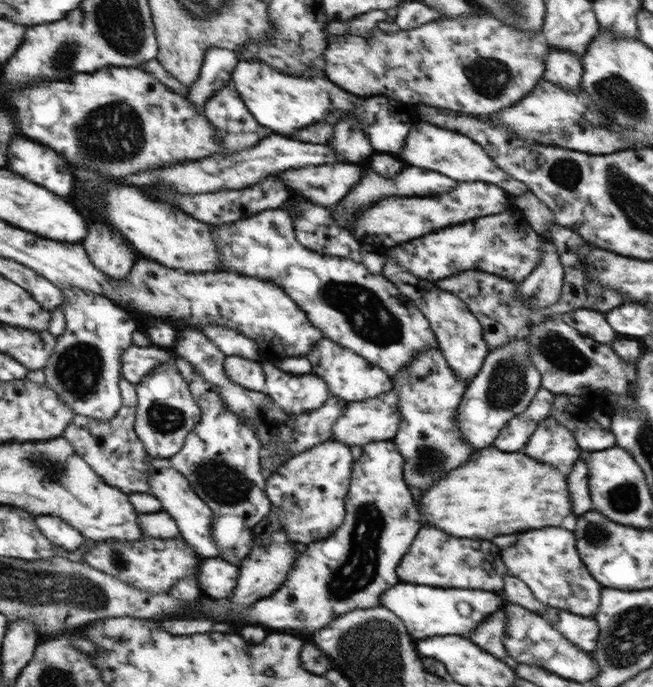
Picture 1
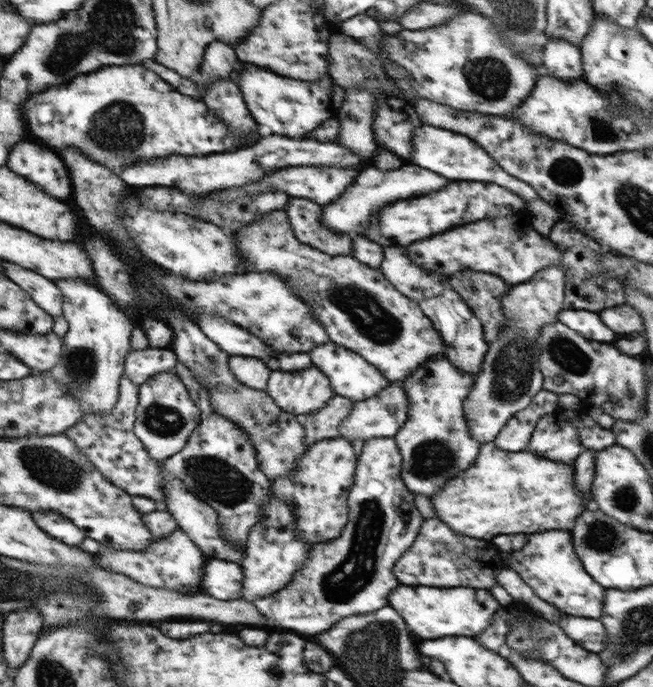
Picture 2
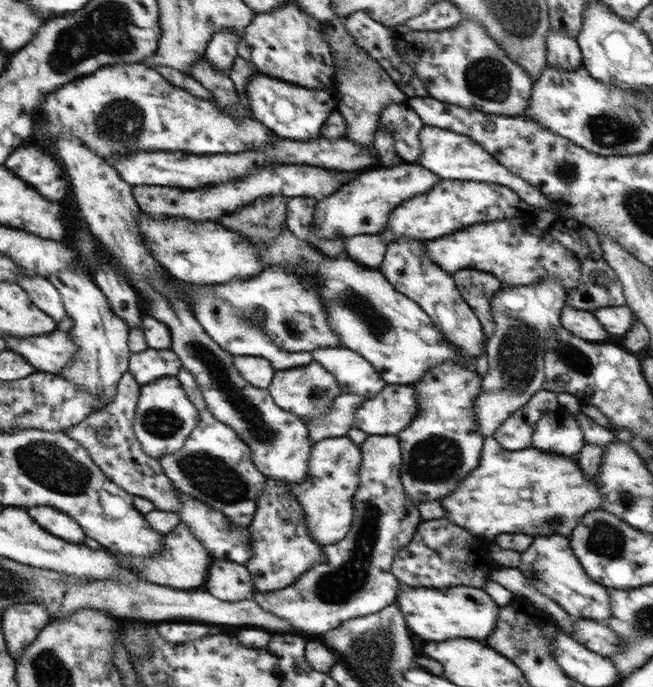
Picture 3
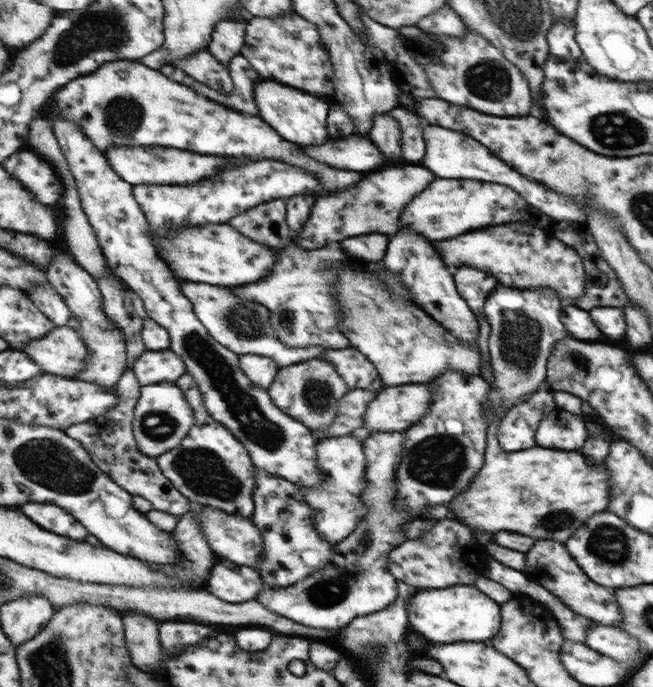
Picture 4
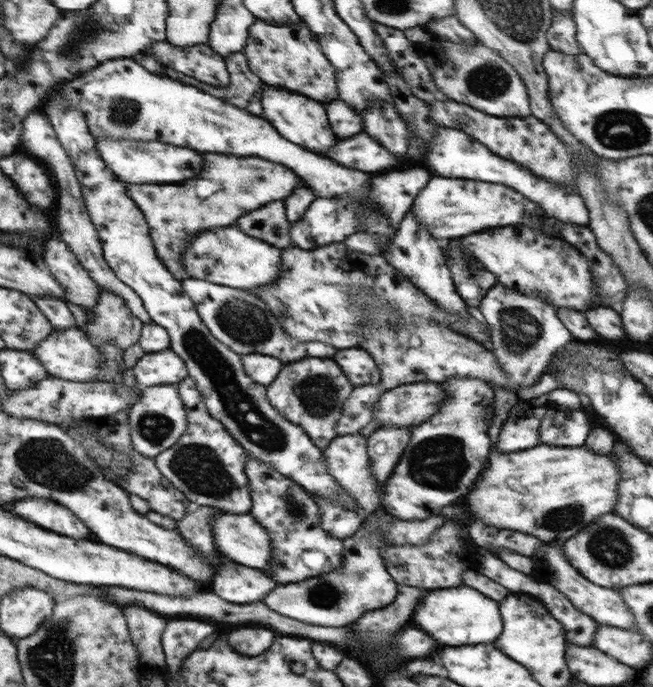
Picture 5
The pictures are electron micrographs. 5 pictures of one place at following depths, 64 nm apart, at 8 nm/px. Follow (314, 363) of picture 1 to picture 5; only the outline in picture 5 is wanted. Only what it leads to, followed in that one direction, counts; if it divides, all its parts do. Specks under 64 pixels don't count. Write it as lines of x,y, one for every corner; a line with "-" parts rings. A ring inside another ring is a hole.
357,347
336,349
331,356
348,377
353,387
361,385
379,385
380,371
376,362
367,351

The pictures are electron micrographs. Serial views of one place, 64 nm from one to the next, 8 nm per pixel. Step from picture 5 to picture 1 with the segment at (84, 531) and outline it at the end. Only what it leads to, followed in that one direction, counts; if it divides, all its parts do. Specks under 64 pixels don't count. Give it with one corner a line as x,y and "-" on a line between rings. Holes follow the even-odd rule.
37,516
37,524
41,526
41,532
55,544
67,548
68,551
77,550
83,542
85,535
57,516

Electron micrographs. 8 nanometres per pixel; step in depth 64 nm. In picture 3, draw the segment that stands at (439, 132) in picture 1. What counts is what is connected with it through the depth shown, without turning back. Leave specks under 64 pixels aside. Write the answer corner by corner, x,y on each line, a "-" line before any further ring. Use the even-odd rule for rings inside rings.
423,126
419,130
419,142
421,142
421,158
419,164
425,166
427,170
433,170
433,174
437,174
439,178
445,180
475,180
475,182
501,184
501,186
509,186
511,191
515,191
521,200
525,202
525,207
534,209
544,209
555,215
556,219
569,218
566,207
558,204
557,200
548,199
543,192
537,187
533,187
520,175
513,174
510,170
505,170
506,167
501,165
493,158
492,154
487,154
479,144
475,144
471,138
463,136
463,134
455,134
449,130
441,130
435,126

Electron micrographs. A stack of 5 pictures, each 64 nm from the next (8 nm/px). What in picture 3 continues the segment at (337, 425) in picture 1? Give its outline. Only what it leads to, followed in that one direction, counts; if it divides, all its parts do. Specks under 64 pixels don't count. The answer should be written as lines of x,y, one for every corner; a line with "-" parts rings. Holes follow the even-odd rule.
385,384
375,397
361,402
351,427
366,435
396,435
419,413
419,408
416,387

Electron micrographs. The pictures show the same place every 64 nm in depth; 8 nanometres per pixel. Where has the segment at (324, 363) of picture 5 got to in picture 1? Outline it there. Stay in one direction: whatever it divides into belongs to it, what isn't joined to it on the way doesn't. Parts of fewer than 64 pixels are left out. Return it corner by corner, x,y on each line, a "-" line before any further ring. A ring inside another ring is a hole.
274,360
261,363
265,375
263,392
281,410
292,416
319,409
331,396
328,385
315,373
289,374
274,366

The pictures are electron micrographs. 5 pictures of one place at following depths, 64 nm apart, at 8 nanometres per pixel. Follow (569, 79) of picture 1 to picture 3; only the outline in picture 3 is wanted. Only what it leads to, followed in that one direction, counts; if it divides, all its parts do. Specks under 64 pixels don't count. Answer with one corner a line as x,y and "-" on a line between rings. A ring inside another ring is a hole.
549,31
548,63
561,71
575,71
582,56
575,39
565,31

